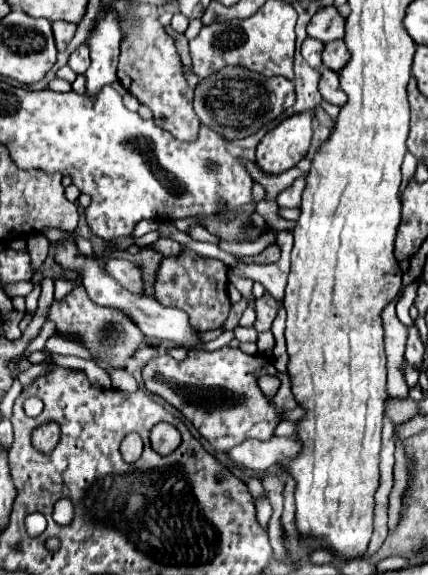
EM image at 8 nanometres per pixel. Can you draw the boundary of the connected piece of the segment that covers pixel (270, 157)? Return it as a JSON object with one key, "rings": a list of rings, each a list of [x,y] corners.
{"rings":[[[314,111],[296,113],[268,131],[256,149],[256,163],[264,173],[284,173],[310,149]]]}

